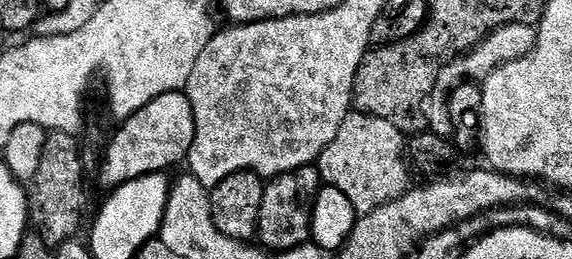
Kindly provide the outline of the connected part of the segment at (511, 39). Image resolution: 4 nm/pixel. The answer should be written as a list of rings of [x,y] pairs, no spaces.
[[[505,24],[500,26],[495,32],[485,36],[471,52],[466,52],[463,56],[457,56],[455,60],[445,61],[436,78],[436,86],[432,90],[430,99],[425,107],[426,122],[429,131],[450,138],[454,135],[452,118],[448,114],[448,102],[450,101],[450,91],[457,84],[466,82],[482,82],[486,77],[491,76],[500,66],[508,62],[516,62],[524,58],[532,51],[538,41],[538,30],[532,24]]]

